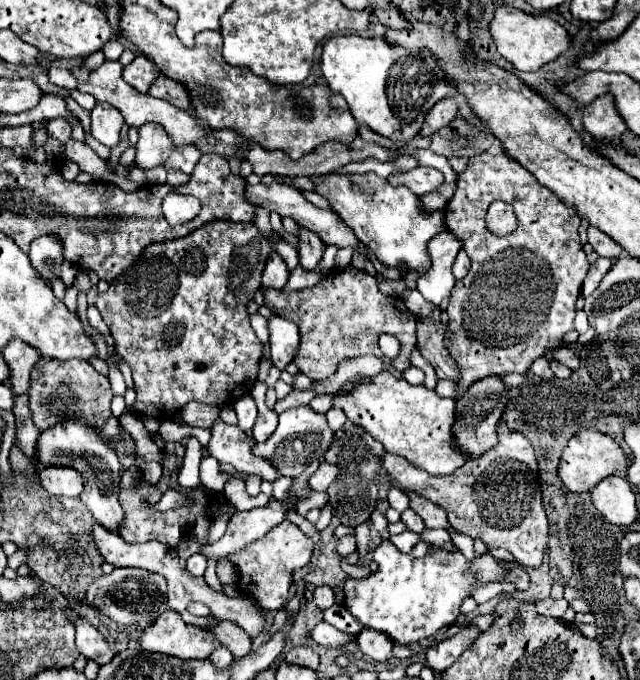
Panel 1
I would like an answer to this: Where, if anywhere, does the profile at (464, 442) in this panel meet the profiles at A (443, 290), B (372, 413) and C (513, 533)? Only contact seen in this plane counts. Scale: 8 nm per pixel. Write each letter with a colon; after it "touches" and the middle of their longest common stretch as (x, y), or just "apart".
A: apart
B: touches (454, 434)
C: touches (491, 447)

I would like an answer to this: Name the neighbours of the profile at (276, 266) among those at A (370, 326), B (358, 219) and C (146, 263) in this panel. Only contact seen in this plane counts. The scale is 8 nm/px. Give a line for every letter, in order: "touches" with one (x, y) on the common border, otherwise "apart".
A: touches (272, 288)
B: apart
C: touches (264, 268)

